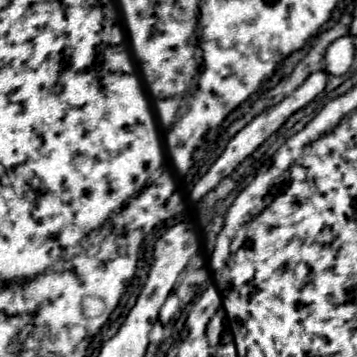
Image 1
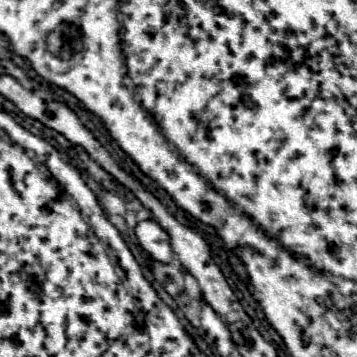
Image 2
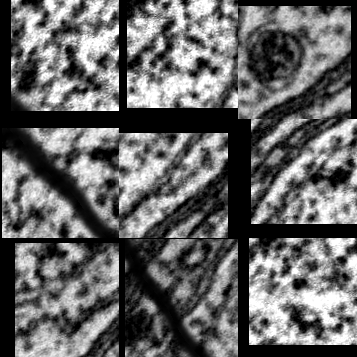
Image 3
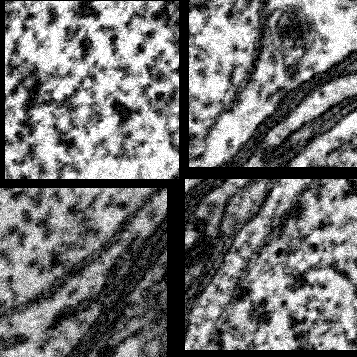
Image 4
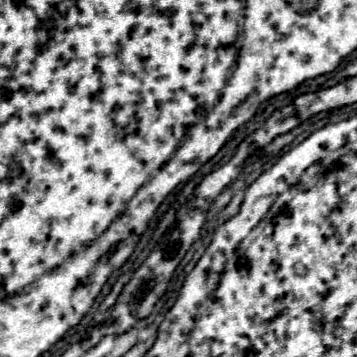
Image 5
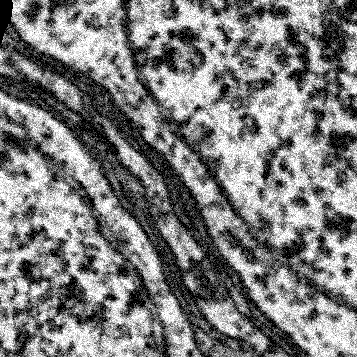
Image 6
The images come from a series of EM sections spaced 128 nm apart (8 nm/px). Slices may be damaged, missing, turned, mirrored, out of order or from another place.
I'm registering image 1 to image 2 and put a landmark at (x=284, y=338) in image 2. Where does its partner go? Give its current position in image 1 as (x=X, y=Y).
(x=91, y=344)

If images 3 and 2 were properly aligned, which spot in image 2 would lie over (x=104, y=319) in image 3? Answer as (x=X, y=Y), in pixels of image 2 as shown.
(x=278, y=325)

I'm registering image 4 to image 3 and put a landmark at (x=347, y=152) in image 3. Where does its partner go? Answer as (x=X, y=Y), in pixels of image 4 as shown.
(x=355, y=145)

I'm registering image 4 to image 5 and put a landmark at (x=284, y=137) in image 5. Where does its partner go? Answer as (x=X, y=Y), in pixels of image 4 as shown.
(x=315, y=126)

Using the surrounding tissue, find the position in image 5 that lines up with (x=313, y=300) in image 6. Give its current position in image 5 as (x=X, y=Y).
(x=36, y=303)

